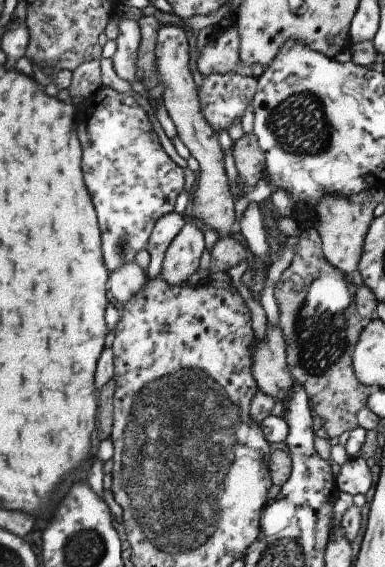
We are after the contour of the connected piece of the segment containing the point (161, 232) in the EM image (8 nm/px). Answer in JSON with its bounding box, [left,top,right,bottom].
[144,212,185,279]

